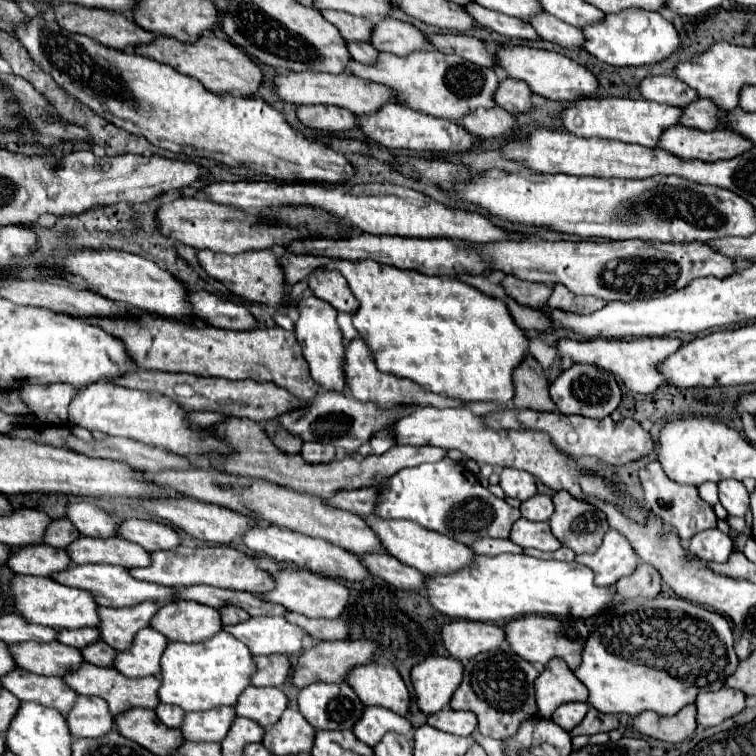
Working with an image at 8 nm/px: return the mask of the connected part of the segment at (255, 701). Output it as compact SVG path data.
M248 686L242 698L238 698L236 714L254 720L260 726L272 726L280 720L286 708L288 708L288 698L280 688Z

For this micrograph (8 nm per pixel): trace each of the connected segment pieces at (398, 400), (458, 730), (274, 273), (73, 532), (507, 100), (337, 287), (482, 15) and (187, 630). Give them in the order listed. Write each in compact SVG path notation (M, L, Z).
M354 338L352 342L348 342L346 350L344 350L344 378L346 378L346 388L348 392L356 398L356 400L374 400L380 406L394 406L394 404L414 404L414 406L436 406L436 408L468 408L478 416L484 416L488 412L498 410L496 404L492 402L462 402L456 398L448 398L442 394L434 394L424 390L422 386L414 384L408 378L400 378L396 374L390 372L380 372L374 362L370 362L370 350L366 350L366 344L362 342L362 338Z
M444 708L436 714L430 714L428 724L456 736L468 736L478 730L478 718L474 712L460 712L452 708Z
M272 248L266 250L248 250L236 256L230 254L218 254L212 250L198 250L198 260L200 266L216 280L220 280L230 292L246 298L246 300L254 300L254 302L262 302L268 306L278 306L284 300L286 288L282 282L282 270L278 270L278 256Z
M56 518L52 526L46 530L44 542L54 546L54 548L68 548L74 540L78 540L82 534L78 534L76 526L72 526L70 520L66 518Z
M504 78L498 84L498 92L494 96L496 104L512 114L520 112L532 112L532 90L528 88L526 82L514 80L514 78Z
M316 268L308 276L308 286L314 296L330 302L338 312L352 314L358 308L358 300L354 294L350 294L350 288L346 286L346 278L338 270L328 268Z
M466 4L466 10L474 16L474 20L484 26L484 28L492 28L494 32L508 36L508 38L522 38L522 40L538 40L540 36L536 34L536 30L532 28L530 22L520 20L520 18L512 18L506 14L498 14L492 10L486 10L478 4Z
M182 600L158 610L154 630L162 632L172 642L206 642L222 630L222 618L216 608Z

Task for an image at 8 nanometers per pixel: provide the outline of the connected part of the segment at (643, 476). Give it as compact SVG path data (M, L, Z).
M648 462L642 470L640 470L640 484L644 488L644 498L646 504L650 506L650 510L660 516L664 522L672 524L680 536L680 540L690 540L694 534L706 530L706 528L716 528L718 518L712 510L712 506L708 502L704 502L698 494L698 490L694 486L682 486L676 484L674 480L670 480L666 476L666 472L662 470L660 462Z

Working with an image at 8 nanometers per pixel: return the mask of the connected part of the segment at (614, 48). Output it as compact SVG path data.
M624 10L618 14L606 14L602 24L592 24L584 28L584 50L598 60L612 66L644 66L656 64L672 56L682 48L682 40L672 22L668 22L658 12L648 10Z

